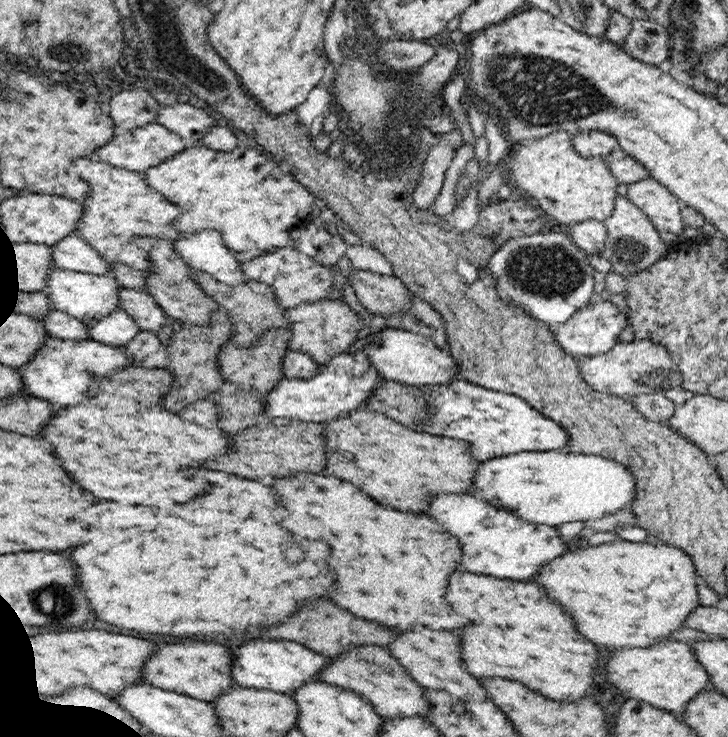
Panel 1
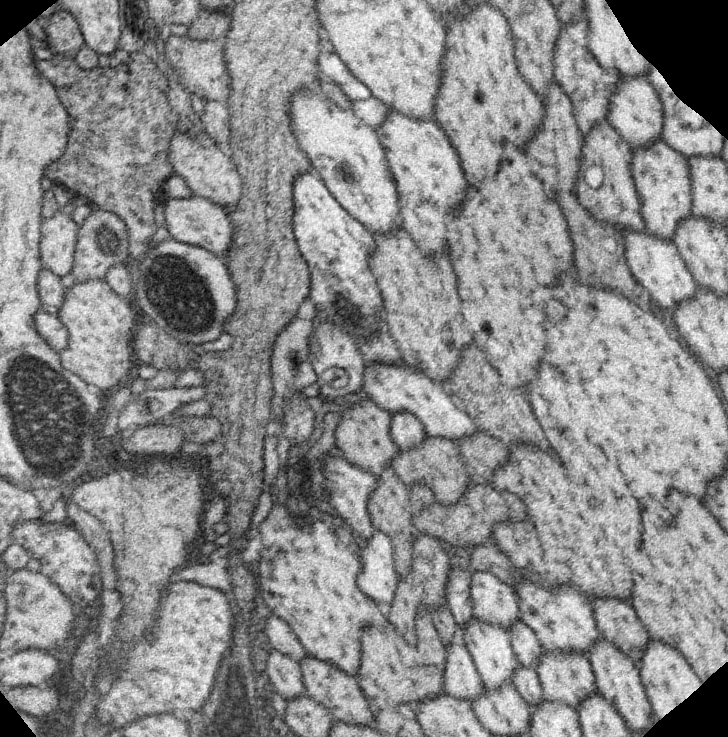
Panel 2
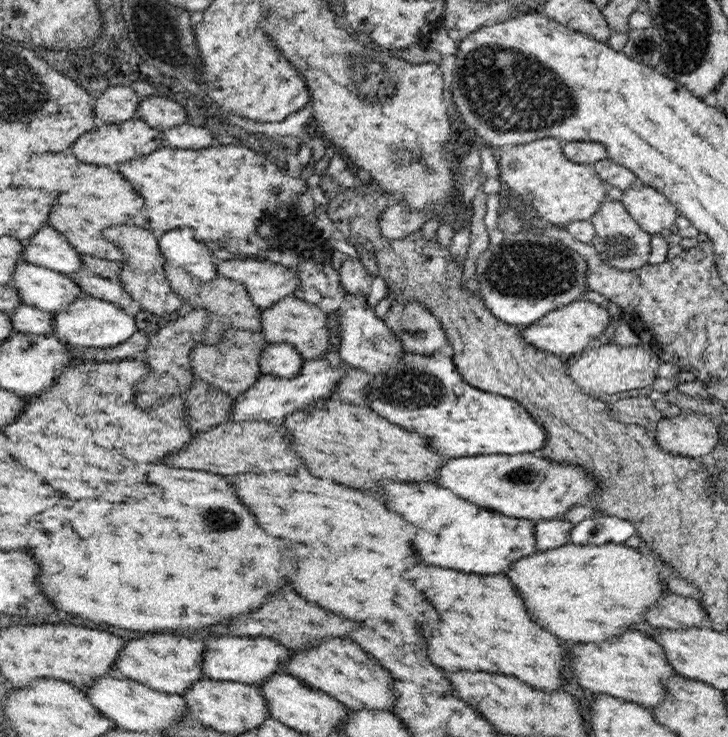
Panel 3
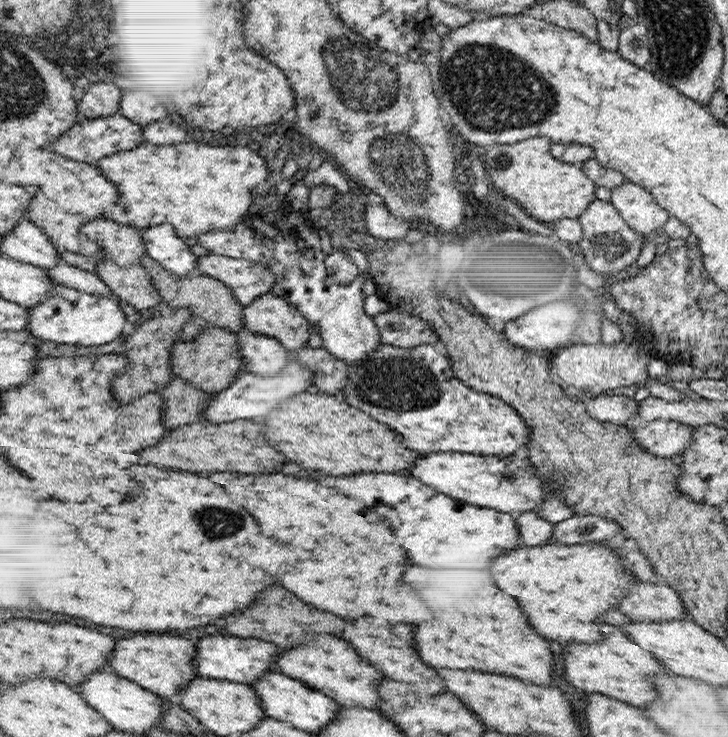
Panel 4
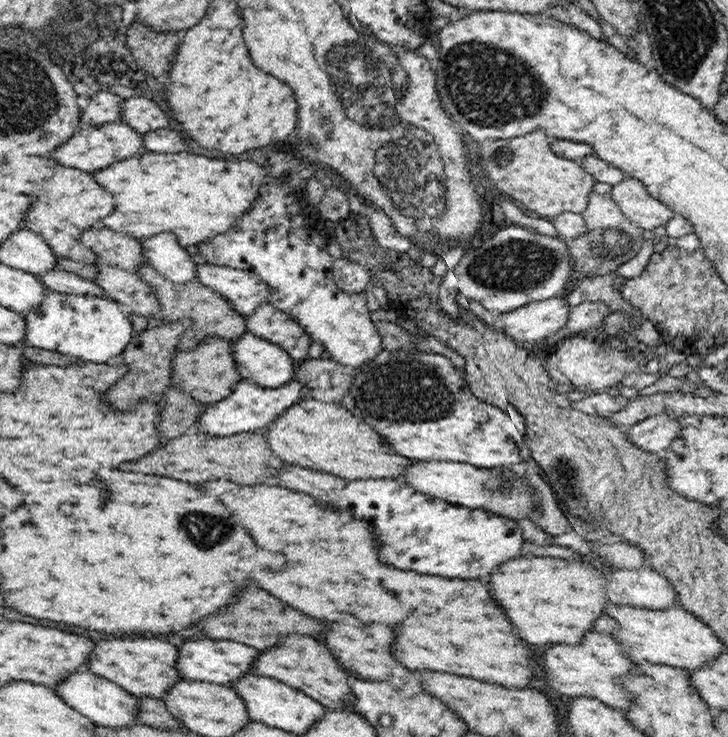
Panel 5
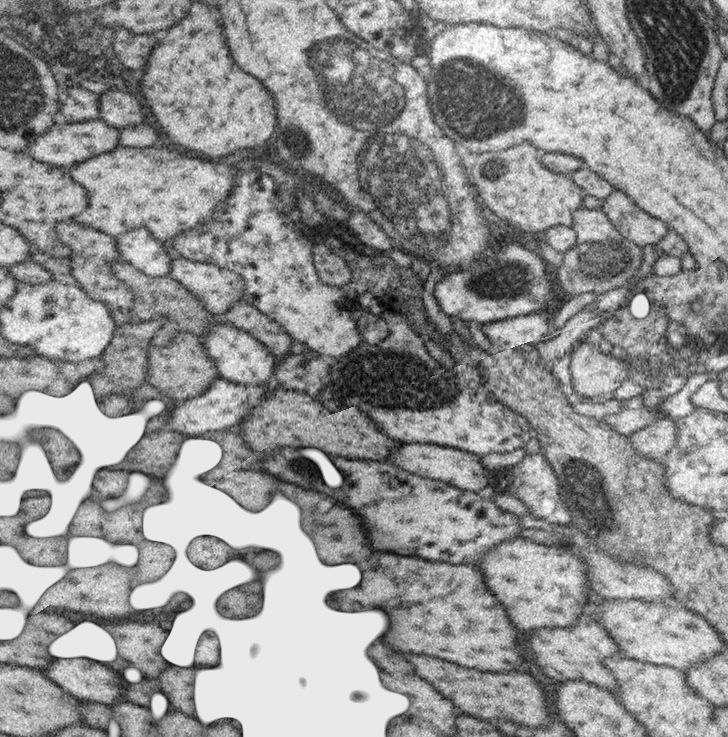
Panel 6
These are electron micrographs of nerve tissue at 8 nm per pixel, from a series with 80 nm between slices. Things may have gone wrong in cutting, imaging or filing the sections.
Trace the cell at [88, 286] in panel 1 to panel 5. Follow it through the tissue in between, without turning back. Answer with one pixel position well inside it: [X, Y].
[21, 291]

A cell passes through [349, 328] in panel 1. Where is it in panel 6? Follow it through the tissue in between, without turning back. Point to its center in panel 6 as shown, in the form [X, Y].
[276, 338]

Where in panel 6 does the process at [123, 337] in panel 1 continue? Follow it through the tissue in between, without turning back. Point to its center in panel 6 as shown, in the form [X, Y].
[61, 323]

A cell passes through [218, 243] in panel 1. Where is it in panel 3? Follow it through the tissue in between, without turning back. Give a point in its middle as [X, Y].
[180, 247]

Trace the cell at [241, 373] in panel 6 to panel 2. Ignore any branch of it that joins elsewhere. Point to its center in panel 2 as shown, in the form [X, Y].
[406, 431]

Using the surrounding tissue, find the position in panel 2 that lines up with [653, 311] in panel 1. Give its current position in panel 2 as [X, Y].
[139, 178]

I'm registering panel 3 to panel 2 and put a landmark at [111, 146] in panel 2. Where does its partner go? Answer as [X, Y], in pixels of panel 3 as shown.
[696, 309]

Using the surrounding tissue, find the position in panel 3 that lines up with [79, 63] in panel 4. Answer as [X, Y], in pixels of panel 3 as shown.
[87, 65]

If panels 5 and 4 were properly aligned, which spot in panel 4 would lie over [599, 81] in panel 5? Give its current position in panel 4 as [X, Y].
[595, 87]

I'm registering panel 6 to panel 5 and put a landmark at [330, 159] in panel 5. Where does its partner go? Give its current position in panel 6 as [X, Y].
[317, 156]

